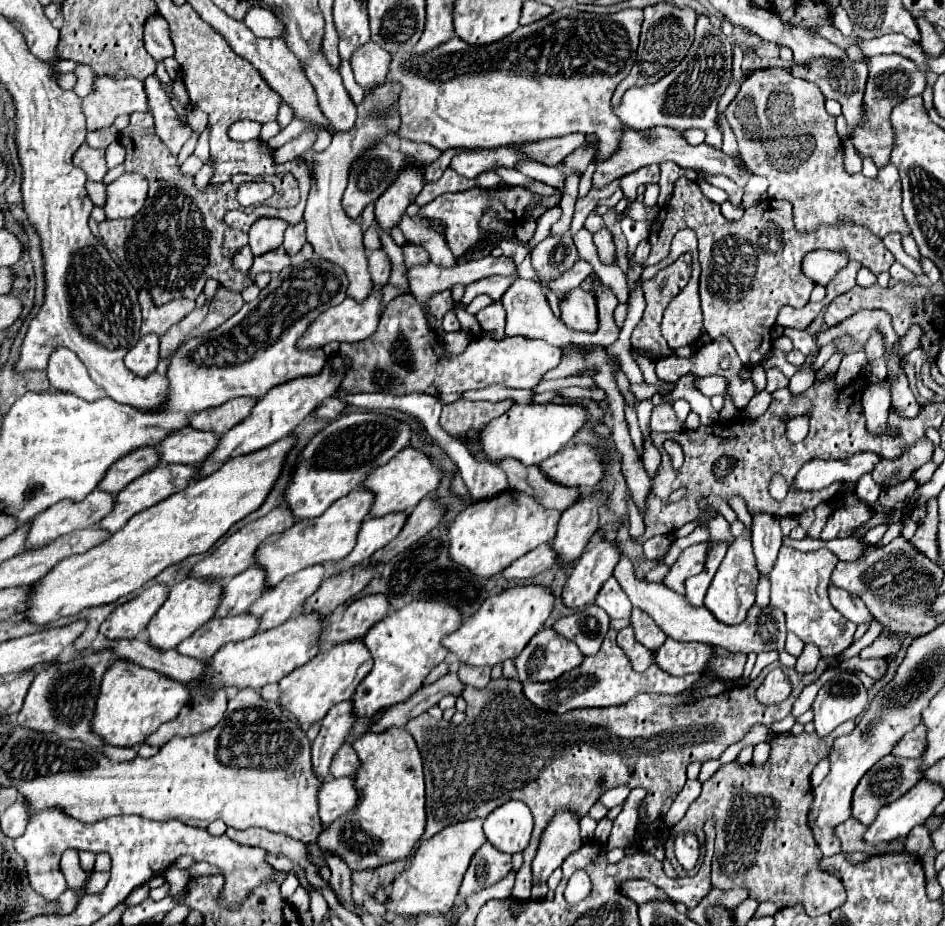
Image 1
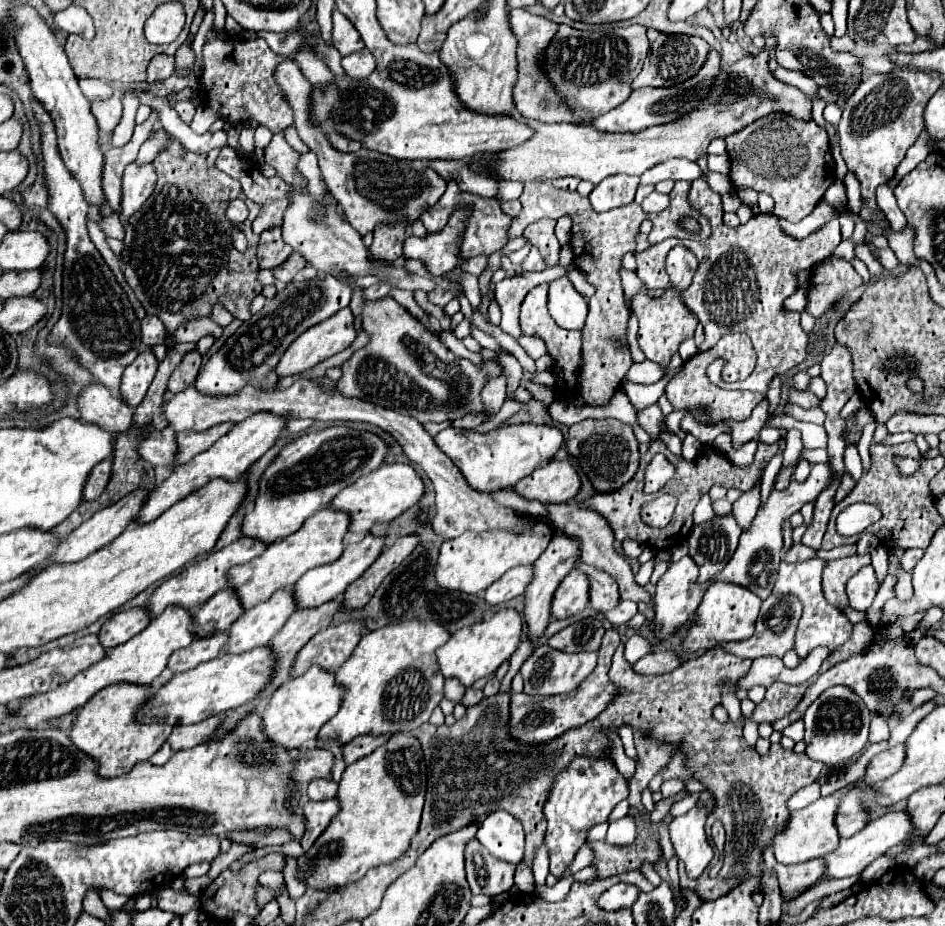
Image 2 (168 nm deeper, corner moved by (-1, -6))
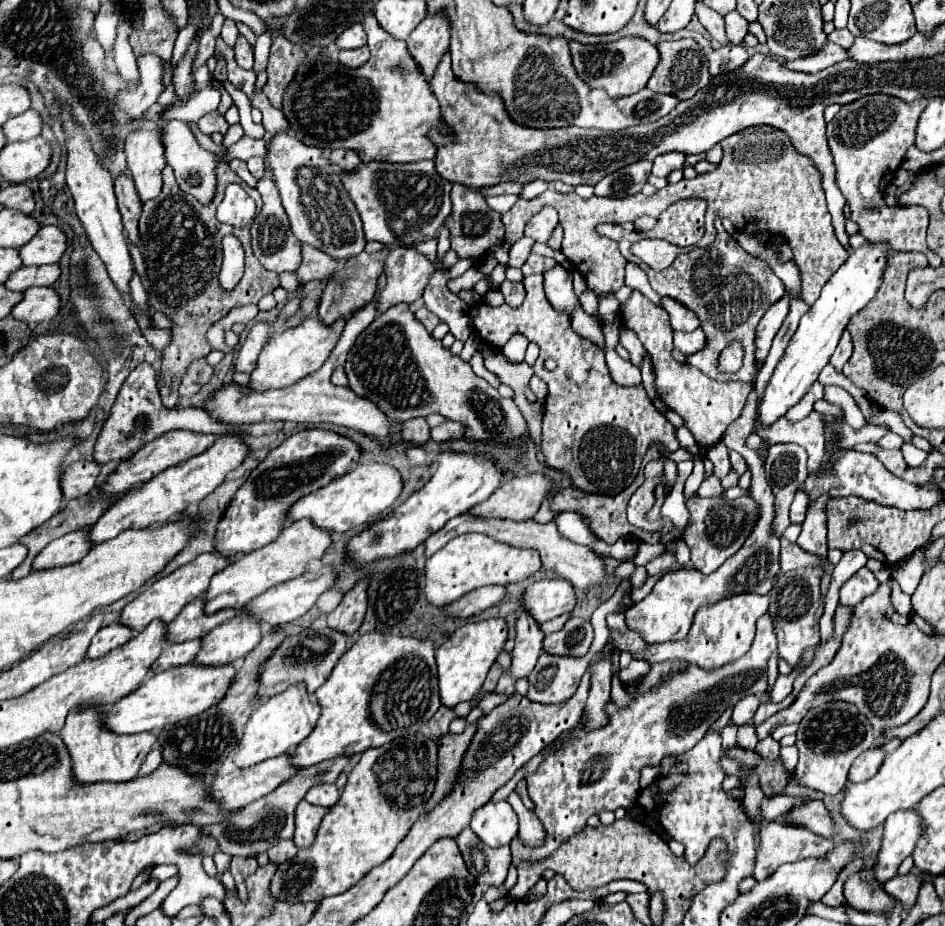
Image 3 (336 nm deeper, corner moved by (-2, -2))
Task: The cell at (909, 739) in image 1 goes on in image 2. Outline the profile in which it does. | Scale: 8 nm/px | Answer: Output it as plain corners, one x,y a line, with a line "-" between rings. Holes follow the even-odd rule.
904,744
876,754
868,762
868,768
866,768
866,774
864,774
862,782
866,786
872,786
874,782
878,782
882,778
888,778
890,774
894,774
894,770
898,770
898,766
902,766
902,758
904,758

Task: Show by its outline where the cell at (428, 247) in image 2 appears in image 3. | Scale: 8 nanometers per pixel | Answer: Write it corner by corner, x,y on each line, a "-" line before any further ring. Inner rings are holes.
413,246
393,248
385,262
387,286
375,294
379,312
393,304
411,304
423,296
427,280
435,272
435,262
417,252

